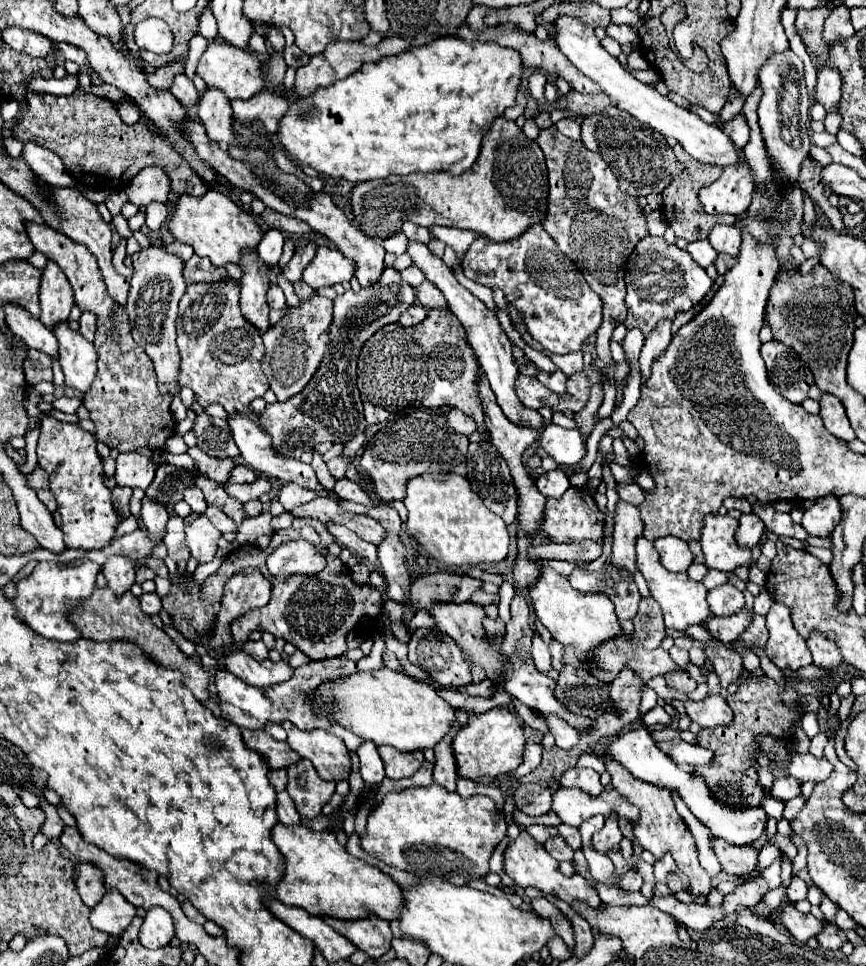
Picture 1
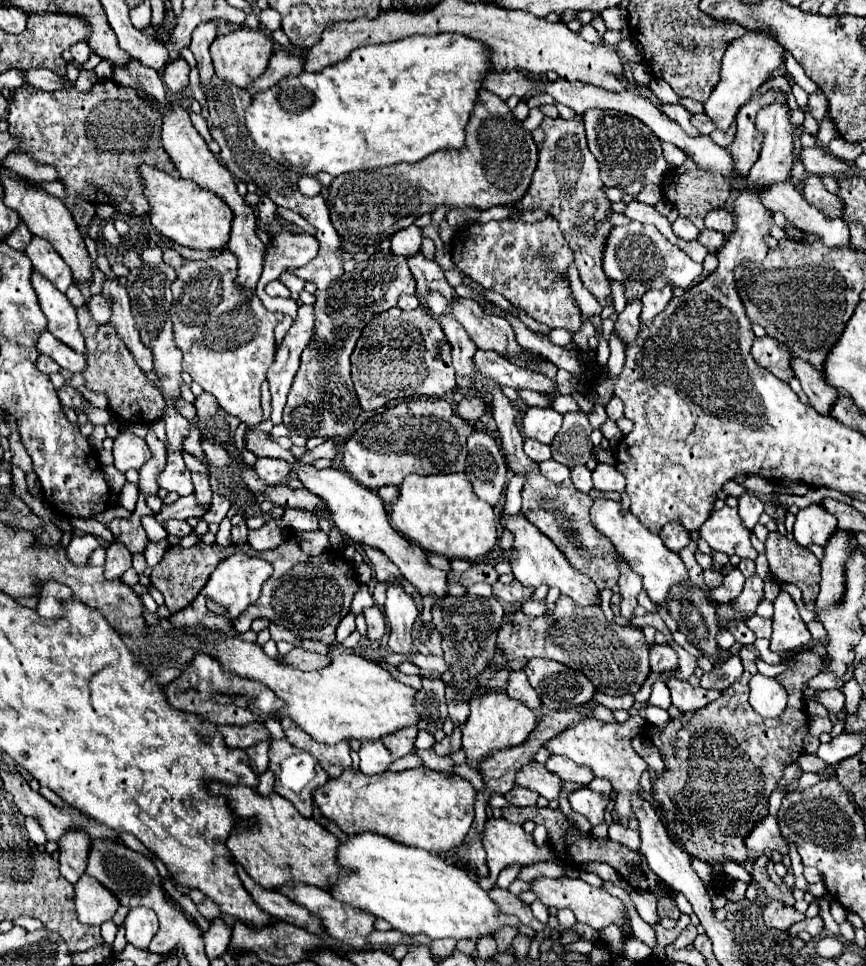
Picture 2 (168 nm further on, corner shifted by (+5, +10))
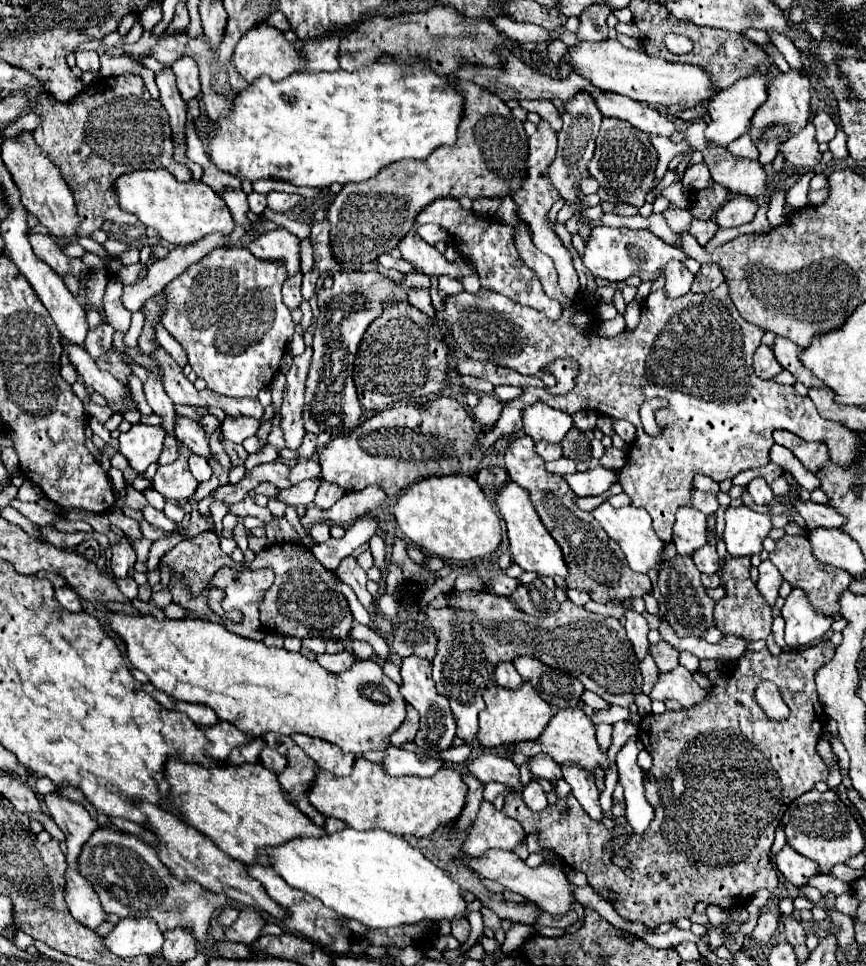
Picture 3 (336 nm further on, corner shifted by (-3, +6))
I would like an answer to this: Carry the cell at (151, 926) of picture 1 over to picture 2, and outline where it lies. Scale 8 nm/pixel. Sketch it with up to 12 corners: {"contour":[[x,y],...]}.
{"contour":[[132,908],[124,918],[128,944],[148,948],[158,932],[156,914]]}

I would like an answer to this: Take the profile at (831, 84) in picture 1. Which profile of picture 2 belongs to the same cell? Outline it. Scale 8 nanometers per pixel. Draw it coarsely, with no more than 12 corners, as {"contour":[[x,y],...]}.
{"contour":[[812,94],[808,100],[808,112],[820,124],[826,114],[824,94]]}

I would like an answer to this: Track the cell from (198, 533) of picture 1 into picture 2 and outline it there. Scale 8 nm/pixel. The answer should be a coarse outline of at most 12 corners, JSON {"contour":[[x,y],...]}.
{"contour":[[166,520],[168,534],[188,536],[192,532],[184,520]]}

